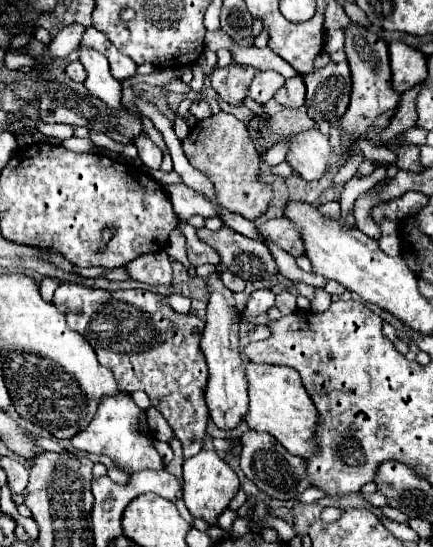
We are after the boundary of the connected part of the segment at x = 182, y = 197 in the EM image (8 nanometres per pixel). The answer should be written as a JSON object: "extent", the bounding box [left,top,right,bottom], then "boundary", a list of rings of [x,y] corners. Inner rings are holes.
{"extent":[166,184,216,222],"boundary":[[[186,184],[166,186],[166,192],[168,192],[170,200],[172,200],[174,212],[178,214],[178,218],[182,222],[190,220],[192,216],[204,216],[204,218],[216,216],[216,210],[214,210],[212,202],[206,200],[200,192],[188,188]]]}

